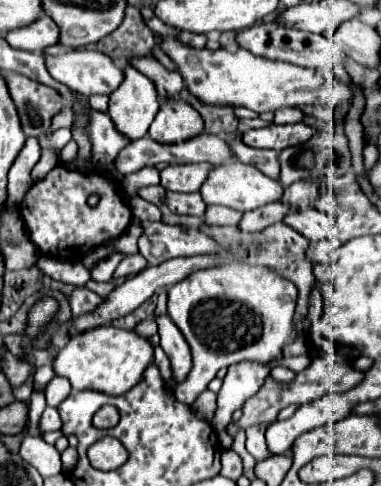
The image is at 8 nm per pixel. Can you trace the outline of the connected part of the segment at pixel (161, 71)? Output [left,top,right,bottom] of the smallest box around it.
[132,57,184,99]

